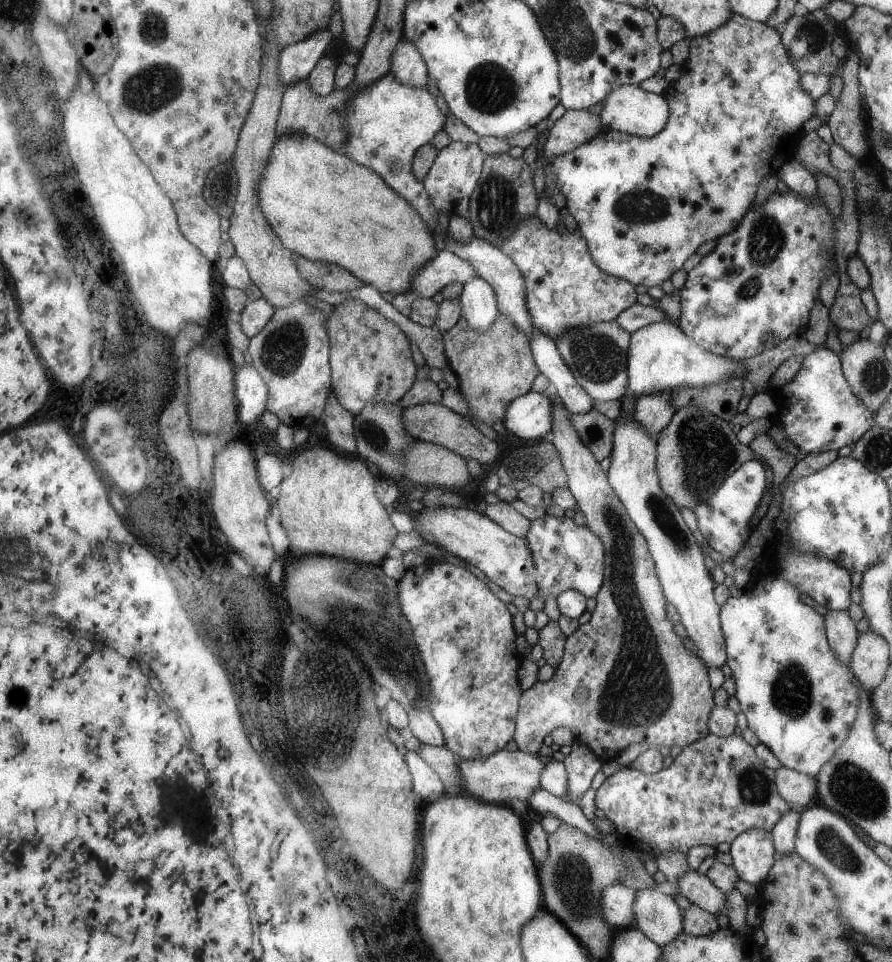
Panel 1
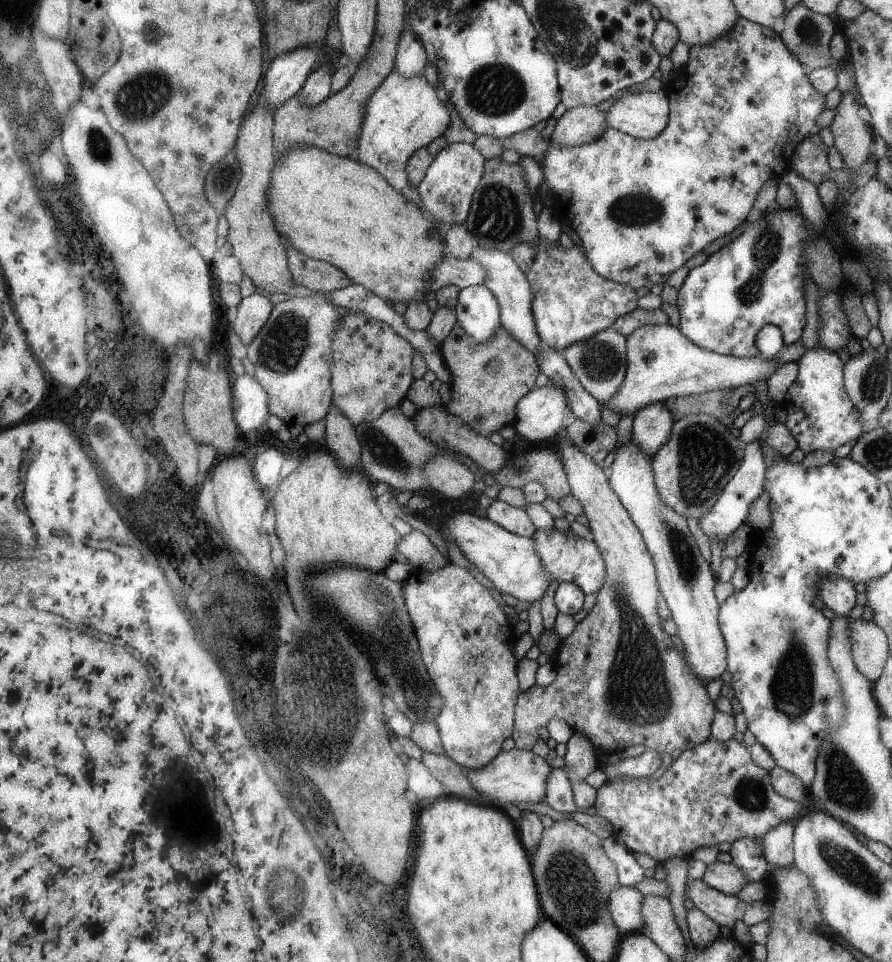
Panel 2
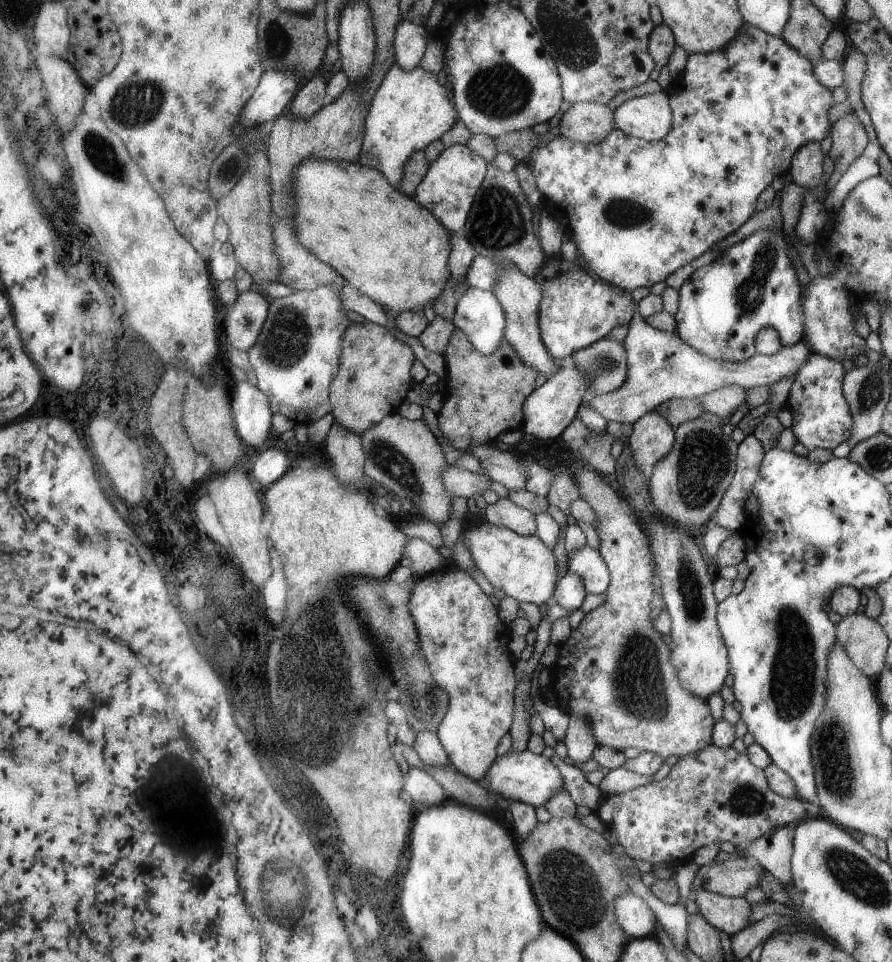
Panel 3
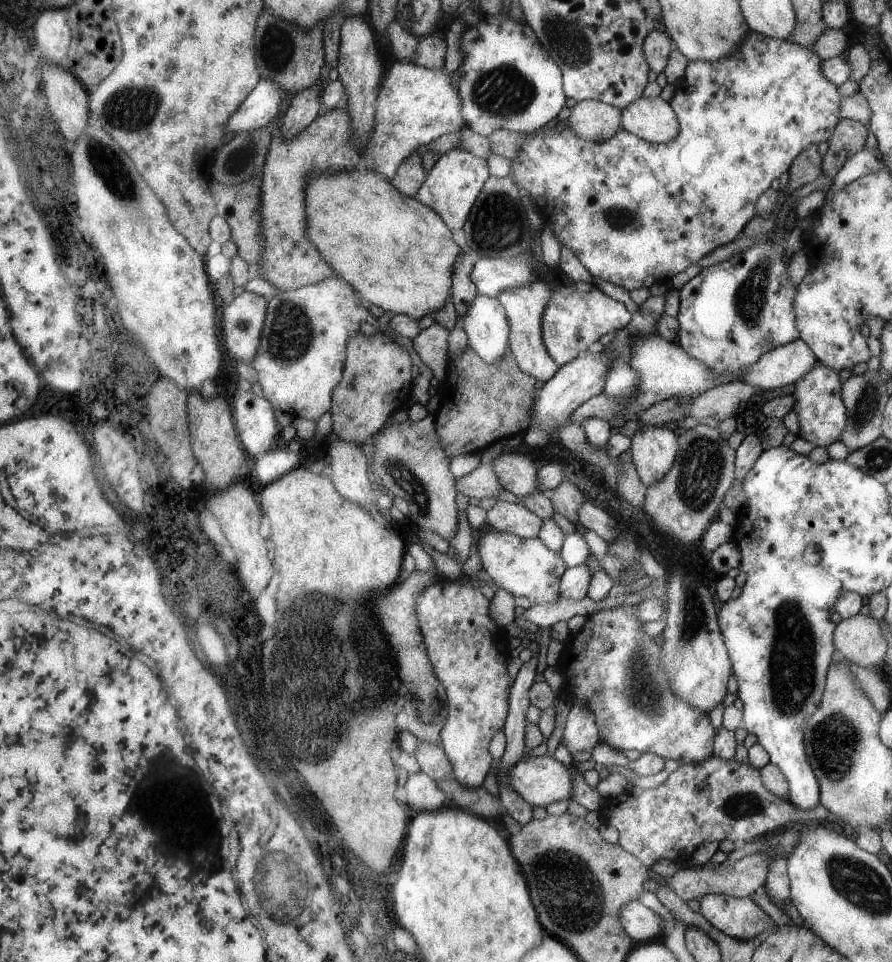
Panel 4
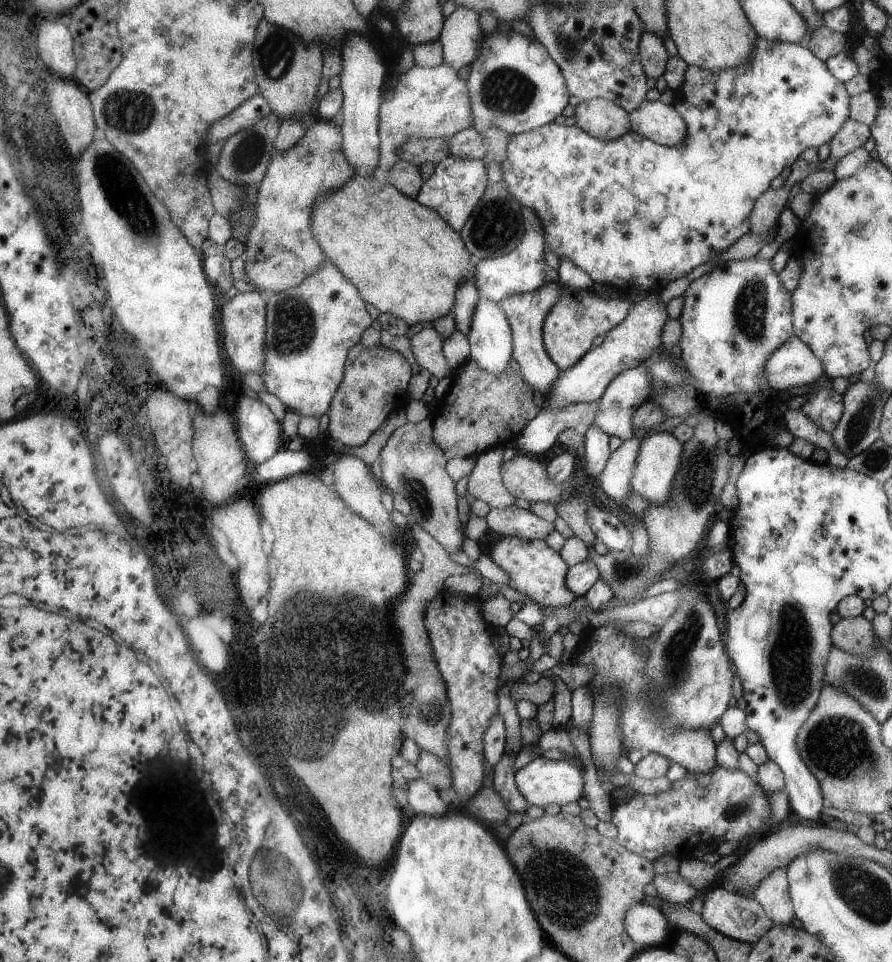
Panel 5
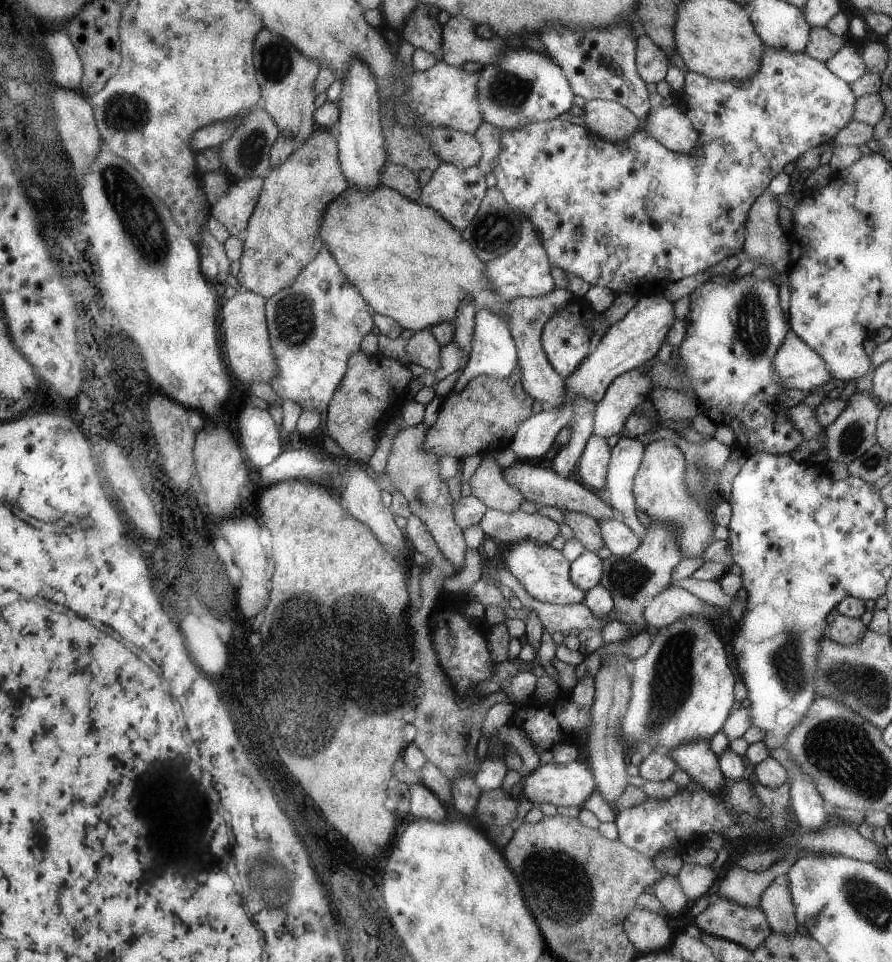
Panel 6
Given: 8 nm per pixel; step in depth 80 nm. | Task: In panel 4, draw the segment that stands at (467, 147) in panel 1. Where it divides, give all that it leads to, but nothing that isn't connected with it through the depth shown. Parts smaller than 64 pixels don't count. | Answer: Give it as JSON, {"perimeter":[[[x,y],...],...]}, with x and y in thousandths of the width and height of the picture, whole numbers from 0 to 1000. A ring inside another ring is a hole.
{"perimeter":[[[511,153],[492,162],[490,168],[480,179],[480,183],[476,183],[473,193],[469,196],[466,207],[490,220],[491,225],[494,225],[494,228],[509,241],[511,249],[519,253],[521,249],[520,232],[549,182],[545,164],[535,163]]]}

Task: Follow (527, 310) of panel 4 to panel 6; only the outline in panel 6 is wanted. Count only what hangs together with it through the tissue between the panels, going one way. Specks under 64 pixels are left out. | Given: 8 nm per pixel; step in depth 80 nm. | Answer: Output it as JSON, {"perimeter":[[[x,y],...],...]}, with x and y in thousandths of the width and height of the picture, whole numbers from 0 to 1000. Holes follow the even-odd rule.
{"perimeter":[[[623,297],[608,308],[578,309],[570,312],[571,315],[568,316],[567,332],[580,362],[581,384],[584,387],[584,394],[587,396],[590,405],[599,411],[600,416],[605,416],[611,425],[624,425],[638,414],[633,402],[633,392],[630,392],[617,376],[607,357],[607,348],[610,345],[611,337],[626,324],[630,324],[630,321],[641,311],[643,311],[643,308],[637,300]]]}

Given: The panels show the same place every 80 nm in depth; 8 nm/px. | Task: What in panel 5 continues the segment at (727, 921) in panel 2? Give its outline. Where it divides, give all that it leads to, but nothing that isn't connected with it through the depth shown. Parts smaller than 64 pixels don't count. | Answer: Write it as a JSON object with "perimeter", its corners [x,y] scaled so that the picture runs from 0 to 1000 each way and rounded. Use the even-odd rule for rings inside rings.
{"perimeter":[[[800,922],[787,929],[786,953],[794,963],[816,975],[848,981],[869,960],[854,941],[845,933],[822,928],[812,922]]]}

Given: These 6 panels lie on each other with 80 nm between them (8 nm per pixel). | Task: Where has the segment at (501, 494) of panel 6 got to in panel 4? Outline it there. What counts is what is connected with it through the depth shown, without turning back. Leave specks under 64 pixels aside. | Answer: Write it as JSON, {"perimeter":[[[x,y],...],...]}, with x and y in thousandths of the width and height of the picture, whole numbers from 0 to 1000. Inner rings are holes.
{"perimeter":[[[562,458],[545,465],[539,471],[537,485],[513,497],[512,511],[525,516],[525,518],[536,518],[538,520],[554,517],[559,520],[559,511],[565,507],[558,501],[557,493],[553,488],[553,478],[563,471],[564,466],[565,463]]]}

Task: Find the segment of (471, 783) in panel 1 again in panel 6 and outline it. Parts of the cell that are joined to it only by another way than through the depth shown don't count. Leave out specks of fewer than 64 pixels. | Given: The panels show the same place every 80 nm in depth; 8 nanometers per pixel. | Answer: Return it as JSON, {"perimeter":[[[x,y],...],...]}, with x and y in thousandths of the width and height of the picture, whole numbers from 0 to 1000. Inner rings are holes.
{"perimeter":[[[648,790],[635,794],[621,792],[611,795],[605,794],[595,802],[590,801],[590,805],[582,811],[585,817],[584,826],[585,830],[594,832],[600,838],[619,835],[624,840],[628,840],[628,838],[652,840],[654,834],[669,819],[669,810],[665,799],[659,798],[652,792],[648,792]]]}

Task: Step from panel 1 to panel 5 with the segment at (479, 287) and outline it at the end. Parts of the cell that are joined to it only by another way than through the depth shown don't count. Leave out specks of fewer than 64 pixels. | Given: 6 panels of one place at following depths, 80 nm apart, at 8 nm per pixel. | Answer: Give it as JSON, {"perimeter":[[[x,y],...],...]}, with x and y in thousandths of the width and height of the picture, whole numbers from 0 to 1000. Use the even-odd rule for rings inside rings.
{"perimeter":[[[539,312],[531,321],[525,344],[527,373],[554,389],[568,384],[574,370],[573,339],[559,315]]]}

